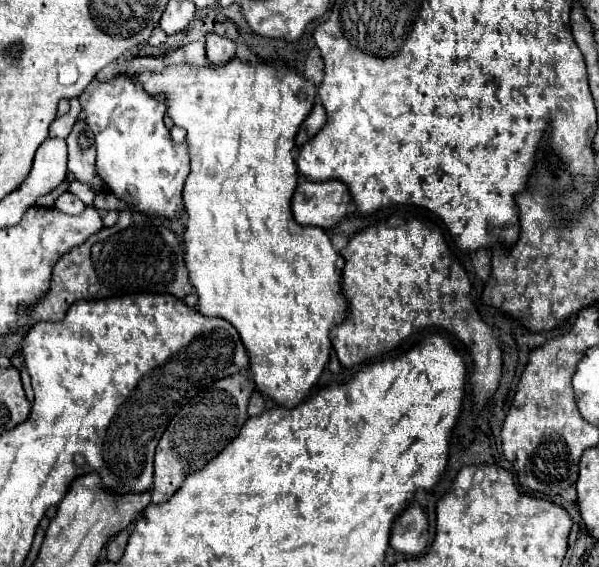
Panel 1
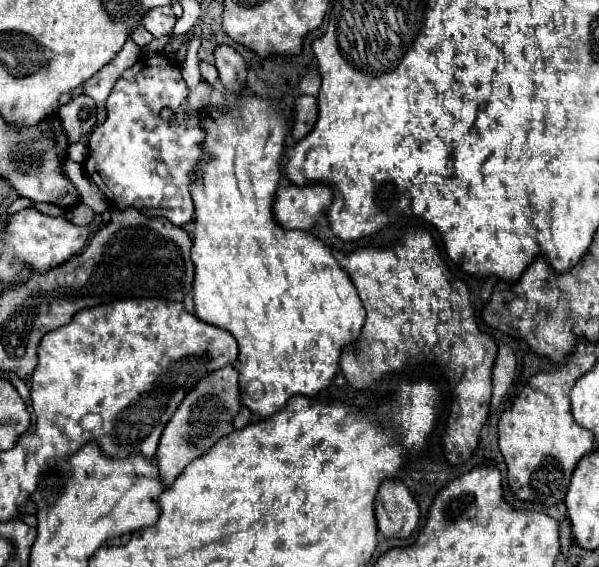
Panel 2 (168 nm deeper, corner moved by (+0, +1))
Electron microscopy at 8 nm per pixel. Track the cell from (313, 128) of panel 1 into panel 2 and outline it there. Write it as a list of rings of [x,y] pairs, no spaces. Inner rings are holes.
[[[300,96],[294,102],[294,126],[292,138],[302,140],[318,120],[318,102],[314,96]]]

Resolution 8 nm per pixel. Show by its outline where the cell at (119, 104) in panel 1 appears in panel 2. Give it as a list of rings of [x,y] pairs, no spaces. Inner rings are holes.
[[[162,54],[154,58],[140,58],[132,68],[128,68],[122,78],[114,84],[110,98],[106,100],[106,120],[96,126],[90,136],[90,154],[84,162],[84,170],[88,172],[90,180],[102,190],[106,200],[116,208],[138,208],[148,216],[164,216],[174,226],[182,226],[194,218],[194,204],[188,192],[190,174],[200,160],[200,144],[202,144],[202,130],[200,118],[202,112],[186,114],[186,96],[188,86],[180,76],[180,68],[170,58]],[[162,108],[174,110],[174,120],[164,120],[160,116]]]

